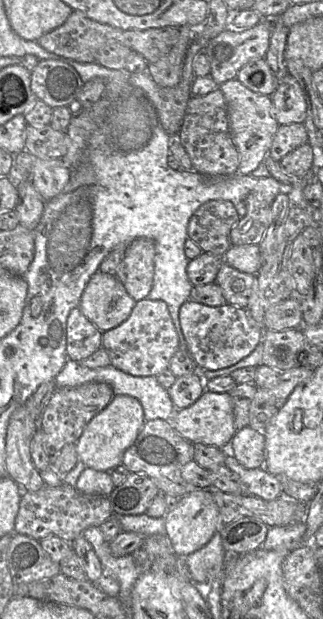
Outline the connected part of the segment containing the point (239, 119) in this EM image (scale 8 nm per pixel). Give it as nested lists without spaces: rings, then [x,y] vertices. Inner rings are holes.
[[[236,78],[218,87],[224,95],[233,142],[239,153],[237,173],[250,175],[269,154],[279,123],[273,116],[271,96],[256,93],[245,87]]]

